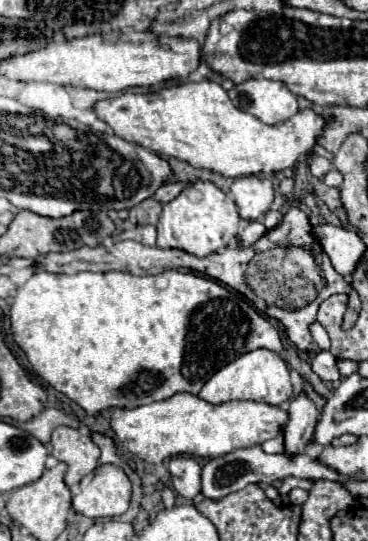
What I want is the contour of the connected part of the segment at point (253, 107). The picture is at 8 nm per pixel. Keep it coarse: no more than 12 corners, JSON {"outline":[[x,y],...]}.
{"outline":[[248,79],[228,95],[268,125],[298,111],[296,95],[272,79]]}

